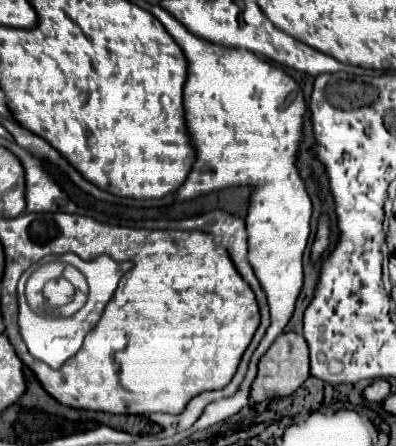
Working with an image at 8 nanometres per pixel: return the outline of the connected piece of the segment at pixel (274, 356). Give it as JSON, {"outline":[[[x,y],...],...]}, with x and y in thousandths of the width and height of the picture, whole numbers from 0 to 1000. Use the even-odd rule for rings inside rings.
{"outline":[[[722,744],[697,758],[697,767],[677,780],[677,789],[652,812],[652,839],[631,870],[631,901],[667,901],[702,888],[727,888],[747,879],[768,852],[783,843],[783,816],[778,816],[778,771],[763,749]]]}

